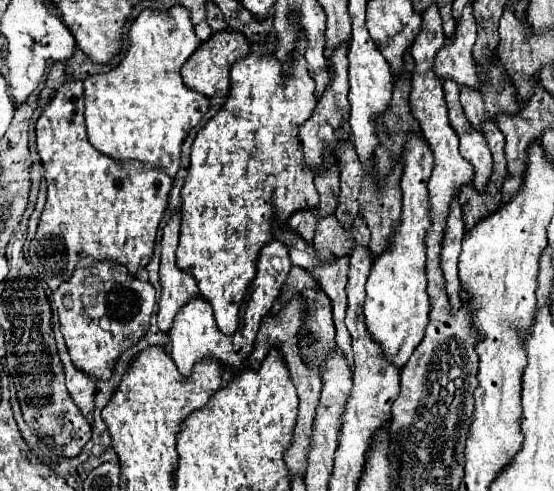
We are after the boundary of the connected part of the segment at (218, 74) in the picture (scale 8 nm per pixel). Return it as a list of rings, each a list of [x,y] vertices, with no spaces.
[[[222,30],[214,32],[202,46],[196,50],[196,54],[190,56],[186,66],[182,66],[182,80],[186,86],[190,86],[196,92],[202,92],[204,96],[228,96],[230,92],[230,68],[236,60],[244,58],[250,52],[250,42],[244,34],[238,34],[234,30]]]

